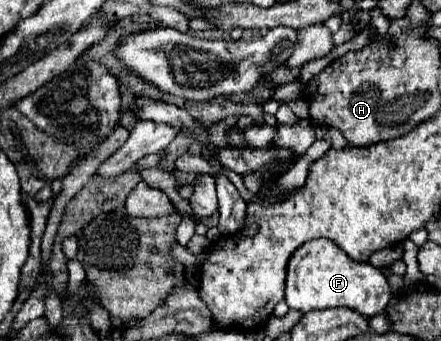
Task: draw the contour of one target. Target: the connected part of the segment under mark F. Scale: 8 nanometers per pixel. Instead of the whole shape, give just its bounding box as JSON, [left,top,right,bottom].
[285,239,391,317]

